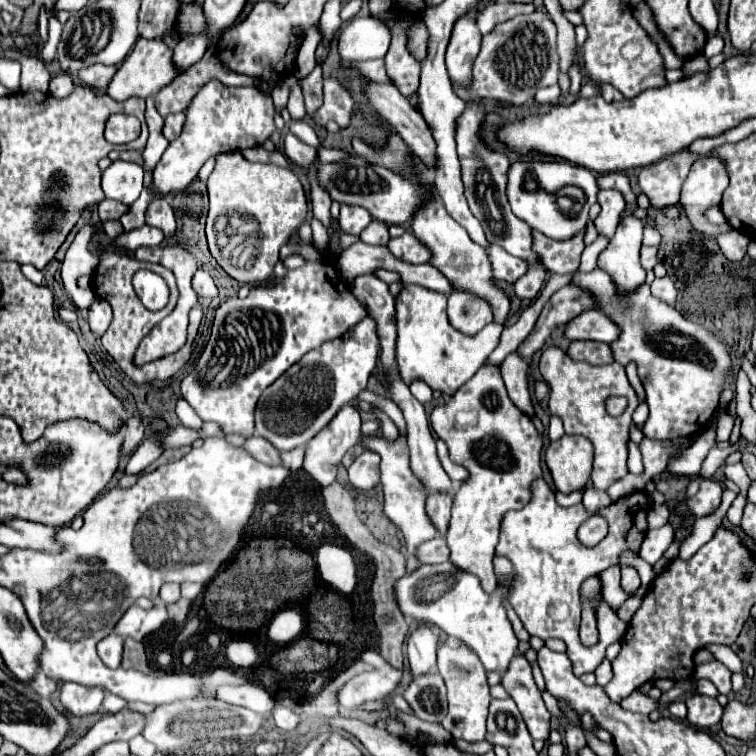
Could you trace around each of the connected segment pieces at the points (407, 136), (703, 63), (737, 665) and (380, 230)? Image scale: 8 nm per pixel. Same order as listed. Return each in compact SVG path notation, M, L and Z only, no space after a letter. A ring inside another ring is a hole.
M374 81L368 85L368 97L404 143L428 165L428 169L434 169L434 139L420 111L408 101L408 97L404 97L394 85Z
M698 55L698 57L688 59L682 65L682 71L684 71L684 77L690 77L694 73L708 73L710 71L710 65L708 65L708 59L704 55Z
M706 645L706 649L720 661L720 663L724 663L730 671L742 671L742 663L740 663L740 659L738 659L738 655L728 647L728 645Z
M372 221L372 223L370 223L370 227L366 227L366 231L362 231L360 241L370 243L370 245L388 245L388 241L390 241L388 225L386 225L386 223Z

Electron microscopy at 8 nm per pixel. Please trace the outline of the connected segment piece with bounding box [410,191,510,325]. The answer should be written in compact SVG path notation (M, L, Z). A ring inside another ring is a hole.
M430 191L430 203L426 203L426 207L420 207L418 211L414 211L414 219L410 221L410 227L412 227L414 235L432 249L430 263L434 263L434 267L438 267L452 281L452 285L458 287L460 291L468 291L468 293L474 293L474 295L480 295L482 299L486 299L494 309L494 321L502 325L508 317L510 301L504 291L500 291L492 285L494 277L492 277L486 249L478 247L478 243L474 243L470 239L470 235L466 233L466 229L450 217L450 213L444 209L444 203L436 191Z

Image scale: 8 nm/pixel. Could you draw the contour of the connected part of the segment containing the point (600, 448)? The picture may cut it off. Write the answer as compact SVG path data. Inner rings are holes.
M550 345L538 363L538 369L544 381L550 387L550 401L548 401L548 415L556 415L564 423L566 435L582 435L592 441L594 459L591 472L592 485L598 491L606 491L612 483L622 479L628 473L626 459L628 459L628 441L630 441L630 425L632 413L638 407L638 397L624 373L620 363L616 365L588 365L580 361L572 361L564 349ZM608 397L626 397L628 407L620 417L610 417L606 413L606 399Z

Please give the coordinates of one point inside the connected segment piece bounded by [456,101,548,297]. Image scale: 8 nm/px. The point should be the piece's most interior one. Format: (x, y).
(484, 171)

